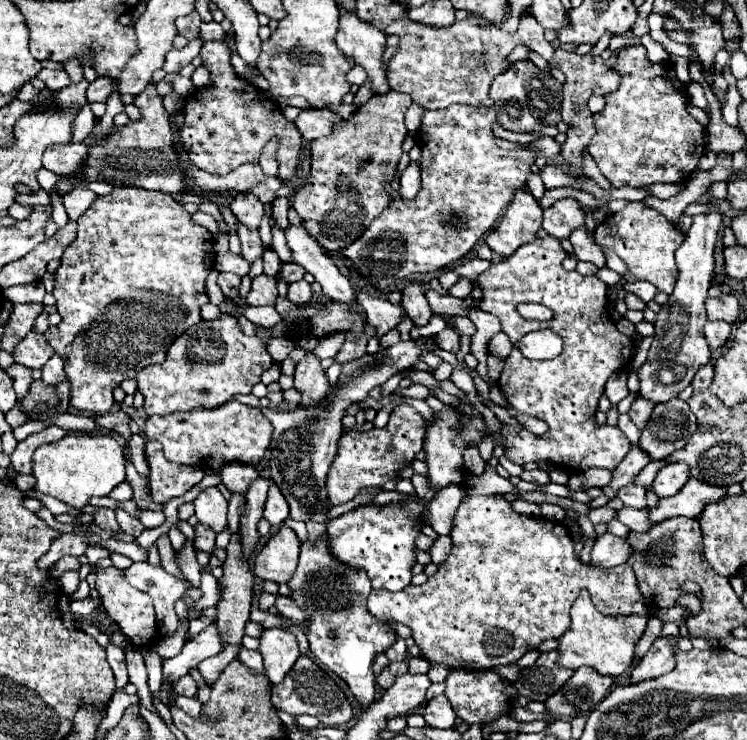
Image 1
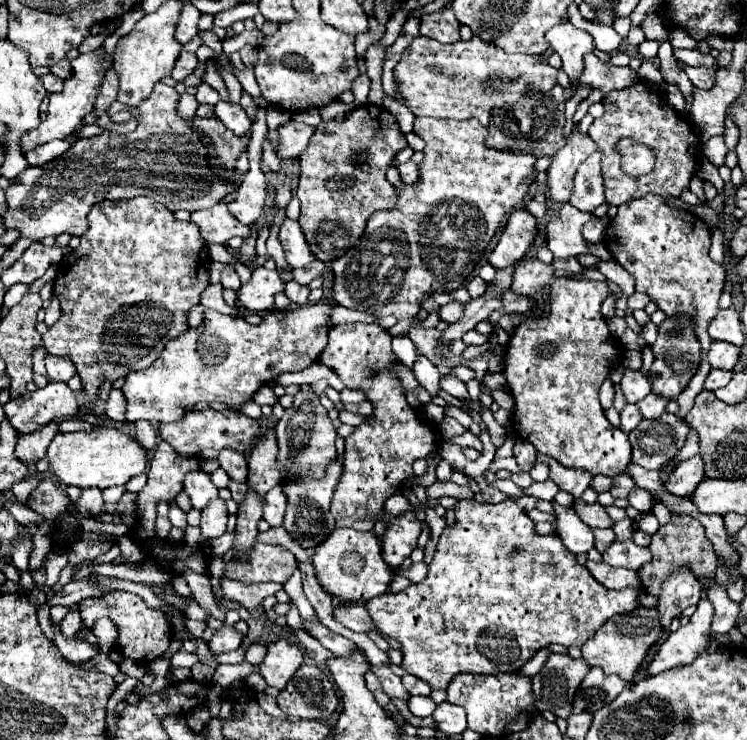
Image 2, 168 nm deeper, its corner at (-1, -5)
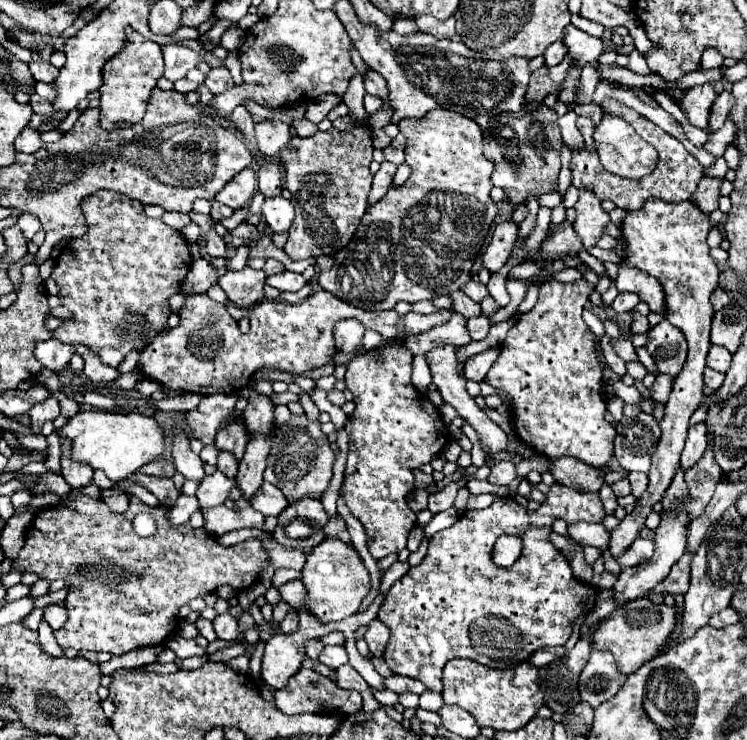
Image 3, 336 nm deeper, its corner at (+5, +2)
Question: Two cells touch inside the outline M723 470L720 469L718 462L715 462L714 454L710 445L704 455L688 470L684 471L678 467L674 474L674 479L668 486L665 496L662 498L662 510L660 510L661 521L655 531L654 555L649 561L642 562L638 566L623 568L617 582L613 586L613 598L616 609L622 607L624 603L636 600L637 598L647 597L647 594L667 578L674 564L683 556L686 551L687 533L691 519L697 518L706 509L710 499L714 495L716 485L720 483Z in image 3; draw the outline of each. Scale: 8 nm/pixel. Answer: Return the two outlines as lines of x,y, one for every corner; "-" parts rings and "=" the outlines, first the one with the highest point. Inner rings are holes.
710,445
700,460
685,471
687,489
690,493
687,501
689,518
697,518
706,509
714,495
716,485
720,483
722,473
723,470
720,469
718,462
715,462
=
678,467
674,474
674,479
668,486
665,496
662,498
662,510
660,510
661,521
655,531
655,549
654,555
649,561
642,562
638,566
623,568
620,576
617,576
617,582
613,586
613,598
616,604
616,609
622,607
624,603
636,600
637,598
647,597
647,594
662,582
662,579
667,578
670,570
674,564
678,562
679,558
683,556
686,551
687,533
689,531
689,507
687,501
689,500
689,489
687,489
687,482
685,479
685,471

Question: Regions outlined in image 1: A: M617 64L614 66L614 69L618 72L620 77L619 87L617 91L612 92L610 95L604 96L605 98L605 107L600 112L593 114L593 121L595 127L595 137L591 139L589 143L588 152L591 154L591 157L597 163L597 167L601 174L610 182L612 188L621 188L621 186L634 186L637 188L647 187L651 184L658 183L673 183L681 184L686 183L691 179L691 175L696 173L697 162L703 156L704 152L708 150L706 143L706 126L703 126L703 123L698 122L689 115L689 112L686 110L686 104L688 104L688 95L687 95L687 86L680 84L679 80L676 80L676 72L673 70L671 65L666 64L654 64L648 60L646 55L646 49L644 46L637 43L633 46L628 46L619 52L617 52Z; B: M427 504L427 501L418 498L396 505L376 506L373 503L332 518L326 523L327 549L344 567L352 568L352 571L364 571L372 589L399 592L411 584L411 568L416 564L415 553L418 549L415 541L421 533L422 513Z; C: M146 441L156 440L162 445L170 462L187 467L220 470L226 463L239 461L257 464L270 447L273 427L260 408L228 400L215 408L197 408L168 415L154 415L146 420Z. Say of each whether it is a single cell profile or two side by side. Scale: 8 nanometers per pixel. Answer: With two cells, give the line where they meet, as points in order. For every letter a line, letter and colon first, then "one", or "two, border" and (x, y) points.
A: one
B: one
C: one

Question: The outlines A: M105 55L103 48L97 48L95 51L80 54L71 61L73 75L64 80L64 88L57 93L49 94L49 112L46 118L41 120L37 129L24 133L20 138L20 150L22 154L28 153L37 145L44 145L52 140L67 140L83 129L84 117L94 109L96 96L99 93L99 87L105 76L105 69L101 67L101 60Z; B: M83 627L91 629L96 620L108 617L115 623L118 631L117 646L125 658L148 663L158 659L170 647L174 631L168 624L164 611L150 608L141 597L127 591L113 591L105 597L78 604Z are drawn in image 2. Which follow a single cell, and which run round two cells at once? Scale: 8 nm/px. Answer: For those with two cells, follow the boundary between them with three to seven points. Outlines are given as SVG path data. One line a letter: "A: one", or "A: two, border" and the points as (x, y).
A: one
B: one

